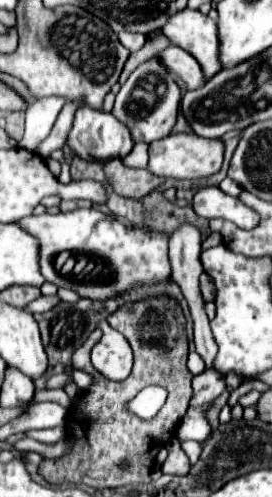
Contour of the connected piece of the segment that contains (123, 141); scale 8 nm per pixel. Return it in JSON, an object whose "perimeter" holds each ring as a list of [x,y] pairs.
{"perimeter":[[[81,105],[75,113],[73,127],[67,135],[67,145],[73,149],[73,153],[81,159],[93,159],[93,161],[109,161],[109,159],[123,159],[131,149],[133,141],[129,137],[129,131],[125,125],[121,125],[111,113],[91,109],[89,105]]]}

